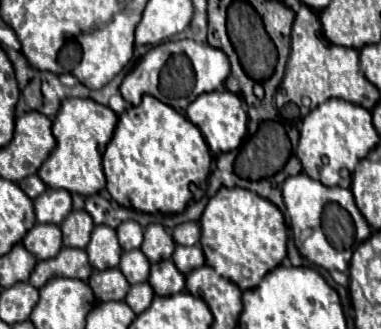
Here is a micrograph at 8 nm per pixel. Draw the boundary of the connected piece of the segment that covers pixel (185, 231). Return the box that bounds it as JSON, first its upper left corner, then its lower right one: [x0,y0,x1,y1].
[173,221,201,245]

